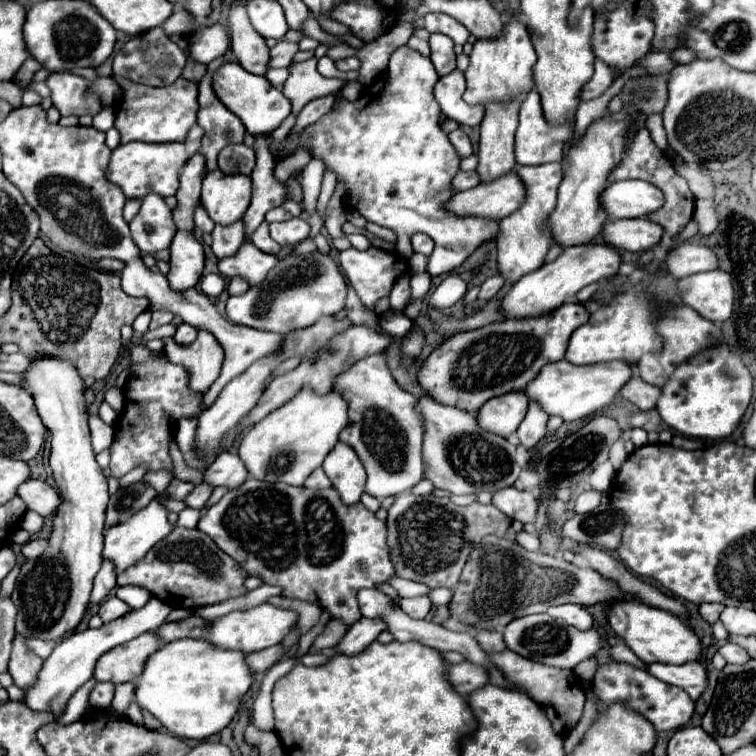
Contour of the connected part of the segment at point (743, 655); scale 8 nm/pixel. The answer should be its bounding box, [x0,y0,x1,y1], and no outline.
[719,642,751,664]

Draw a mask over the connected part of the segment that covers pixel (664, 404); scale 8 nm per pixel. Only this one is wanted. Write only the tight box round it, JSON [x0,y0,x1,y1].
[657,344,753,440]

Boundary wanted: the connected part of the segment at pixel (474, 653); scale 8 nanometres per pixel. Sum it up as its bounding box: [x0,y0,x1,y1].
[357,590,507,688]

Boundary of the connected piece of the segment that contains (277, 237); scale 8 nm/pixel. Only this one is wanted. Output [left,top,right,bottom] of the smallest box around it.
[269,218,309,246]

